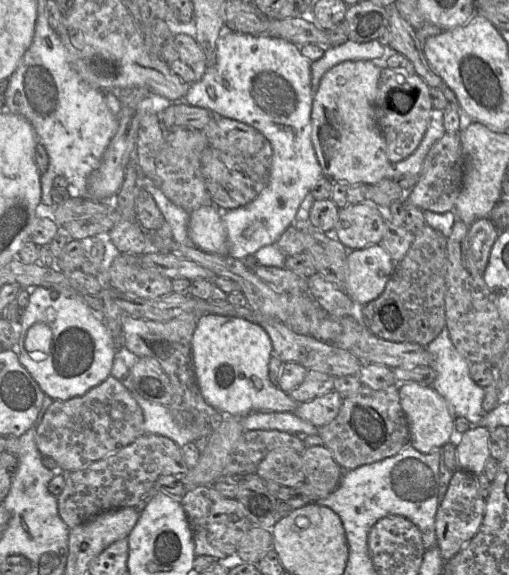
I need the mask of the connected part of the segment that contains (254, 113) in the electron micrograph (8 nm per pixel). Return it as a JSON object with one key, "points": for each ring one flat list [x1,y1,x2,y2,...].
{"points":[[224,32,217,41,217,62,207,67,202,79,188,85,184,102,191,106,205,108,215,115,248,124,270,142,273,149,272,165,266,186,248,204,228,211,222,211,222,221,227,232,228,256,244,260,254,255,259,265,284,267,287,257,276,242,280,235,295,223,305,224,309,220,311,206,315,199,310,191,324,176,317,160,311,140,311,61,301,54,300,46,285,39,251,35,238,32]]}

